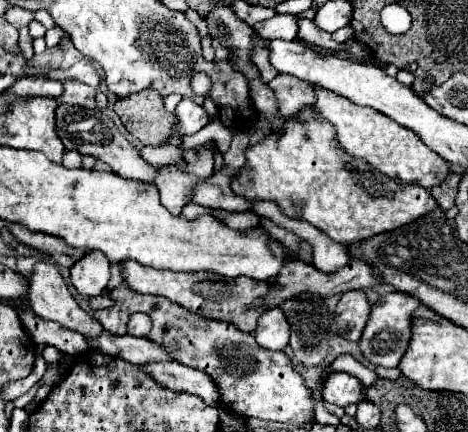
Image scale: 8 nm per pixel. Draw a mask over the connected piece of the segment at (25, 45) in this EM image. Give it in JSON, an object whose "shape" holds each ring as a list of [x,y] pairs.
{"shape":[[[28,28],[20,30],[20,42],[18,42],[18,46],[20,46],[20,50],[24,52],[24,56],[28,60],[34,56],[34,52],[32,52],[32,36],[28,34]]]}

